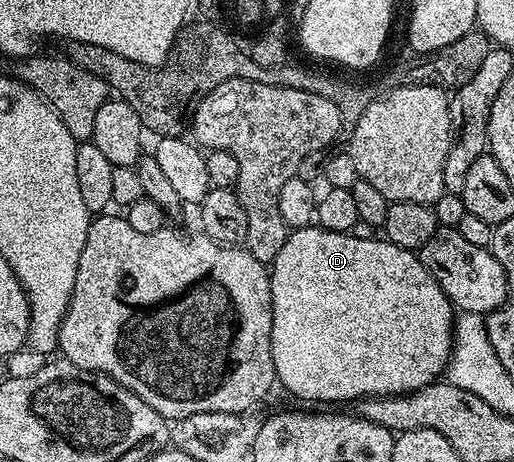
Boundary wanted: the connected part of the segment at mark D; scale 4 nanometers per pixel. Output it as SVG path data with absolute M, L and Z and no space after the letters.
M298 226L273 257L269 270L271 300L273 301L273 323L271 324L271 356L273 372L278 383L281 382L297 398L305 402L350 402L356 403L362 398L374 396L392 396L410 394L424 386L438 381L449 365L449 351L453 348L453 323L455 307L448 296L439 288L435 276L421 262L412 250L404 250L394 242L380 237L357 238L351 232L340 234L334 230L324 230L322 226Z

